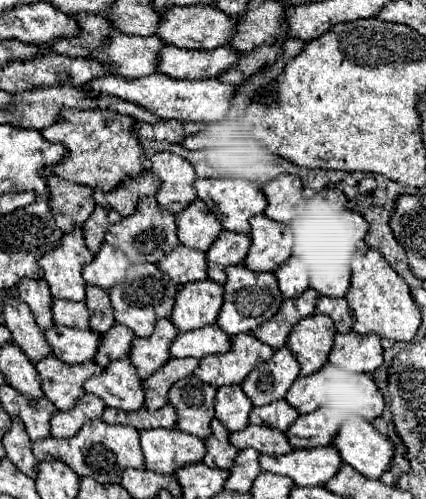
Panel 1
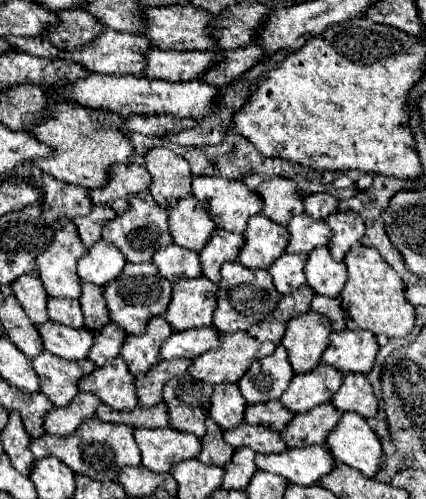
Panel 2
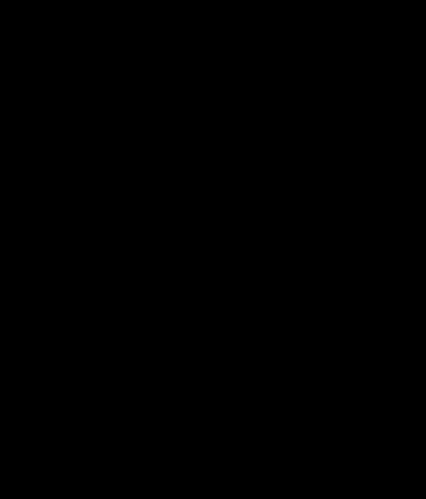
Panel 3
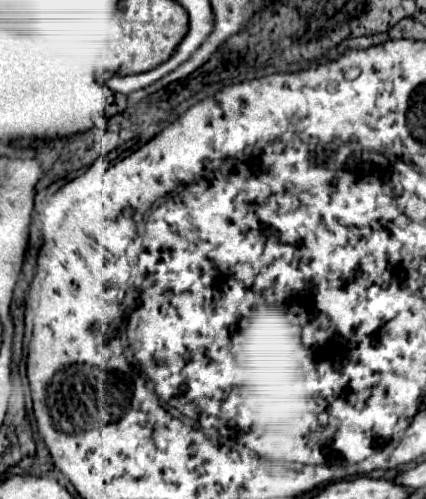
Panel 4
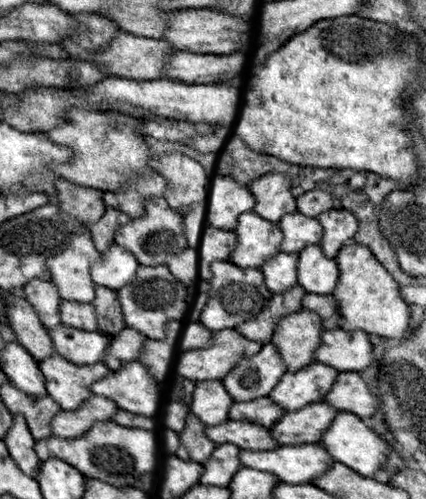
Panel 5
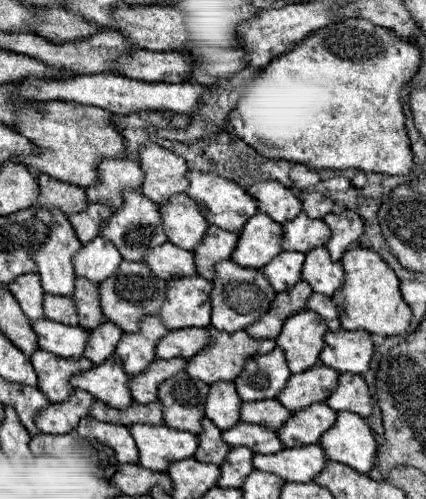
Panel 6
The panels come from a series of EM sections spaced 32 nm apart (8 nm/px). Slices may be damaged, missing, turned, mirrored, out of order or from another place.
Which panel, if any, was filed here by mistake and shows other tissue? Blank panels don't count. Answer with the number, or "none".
4

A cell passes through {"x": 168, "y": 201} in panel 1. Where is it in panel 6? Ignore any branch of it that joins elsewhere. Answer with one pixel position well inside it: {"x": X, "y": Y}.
{"x": 165, "y": 173}

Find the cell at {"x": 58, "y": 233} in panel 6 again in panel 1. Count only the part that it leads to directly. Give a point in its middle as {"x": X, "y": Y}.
{"x": 63, "y": 268}

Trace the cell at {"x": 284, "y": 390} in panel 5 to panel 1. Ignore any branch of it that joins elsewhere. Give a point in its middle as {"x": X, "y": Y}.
{"x": 309, "y": 393}

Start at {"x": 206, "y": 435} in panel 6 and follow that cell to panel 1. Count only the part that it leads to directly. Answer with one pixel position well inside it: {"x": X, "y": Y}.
{"x": 220, "y": 454}

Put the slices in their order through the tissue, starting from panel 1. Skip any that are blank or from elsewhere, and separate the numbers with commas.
1, 5, 2, 6

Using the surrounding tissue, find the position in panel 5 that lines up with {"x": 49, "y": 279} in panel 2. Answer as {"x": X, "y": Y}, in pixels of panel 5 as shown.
{"x": 60, "y": 282}

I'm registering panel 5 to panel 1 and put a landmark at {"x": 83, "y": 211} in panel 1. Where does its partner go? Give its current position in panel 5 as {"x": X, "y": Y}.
{"x": 94, "y": 214}

